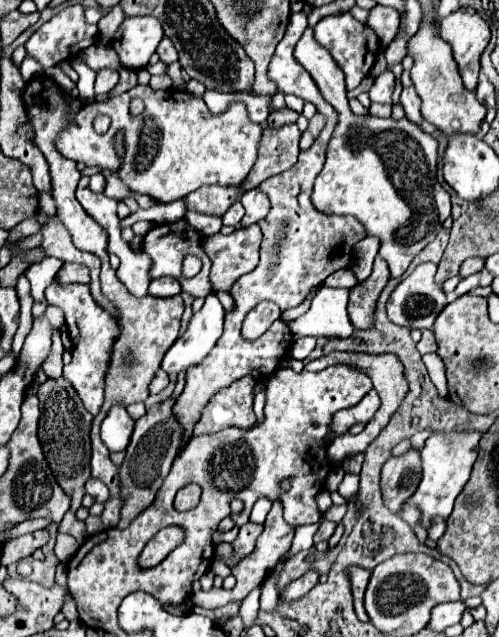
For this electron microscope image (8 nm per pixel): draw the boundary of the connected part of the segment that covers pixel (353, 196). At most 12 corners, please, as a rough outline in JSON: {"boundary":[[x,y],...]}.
{"boundary":[[308,27],[294,50],[338,124],[312,202],[400,276],[451,214],[438,142],[356,116]]}

